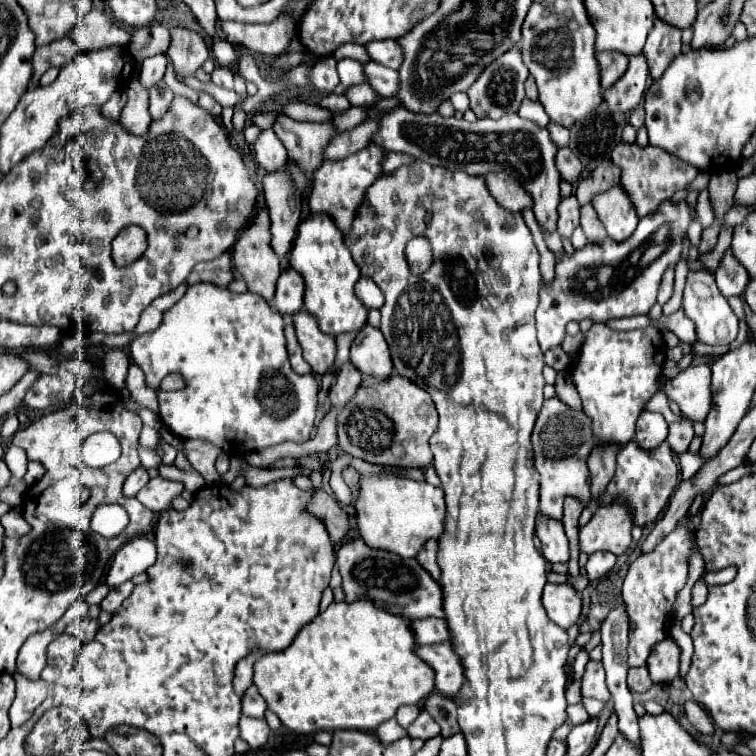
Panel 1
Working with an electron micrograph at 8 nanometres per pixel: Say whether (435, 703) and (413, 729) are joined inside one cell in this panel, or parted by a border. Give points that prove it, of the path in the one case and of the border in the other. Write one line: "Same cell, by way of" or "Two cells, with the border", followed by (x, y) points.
Two cells, with the border (421, 711), (427, 712), (427, 715), (430, 715), (431, 719), (435, 720), (435, 723), (438, 724), (438, 726), (440, 727), (440, 735)

